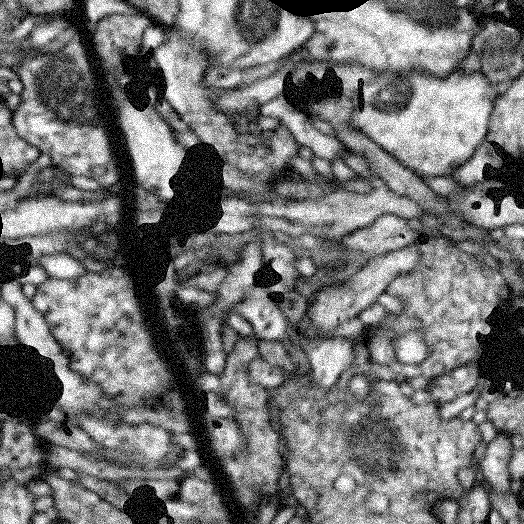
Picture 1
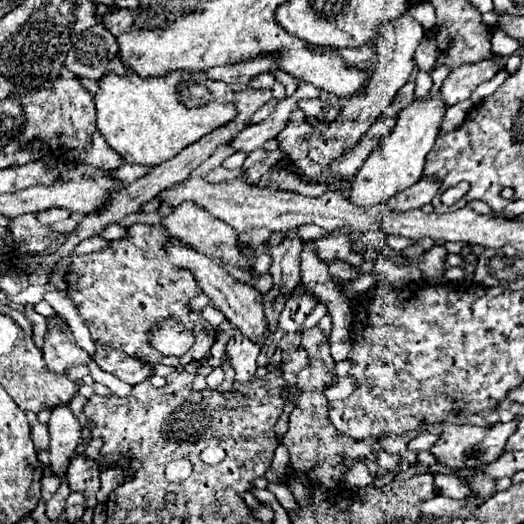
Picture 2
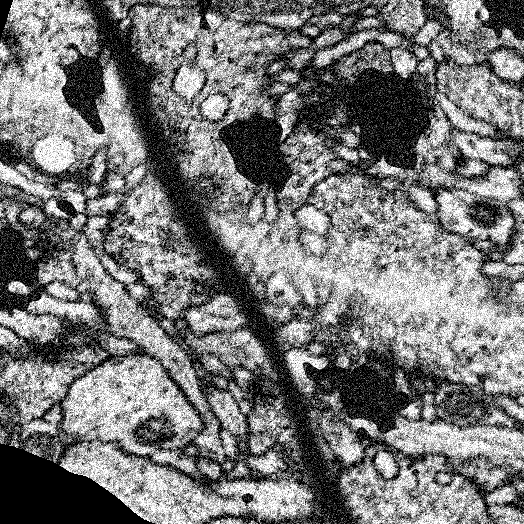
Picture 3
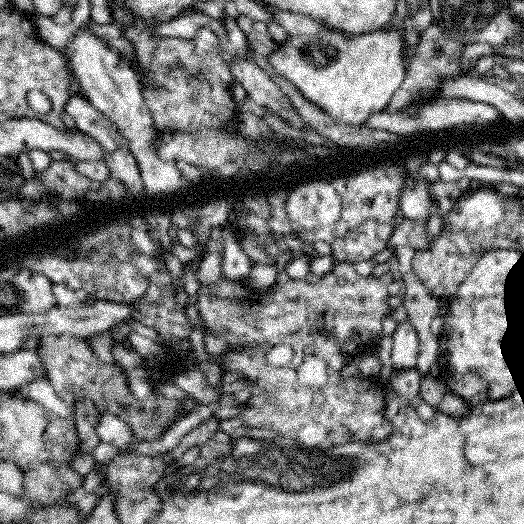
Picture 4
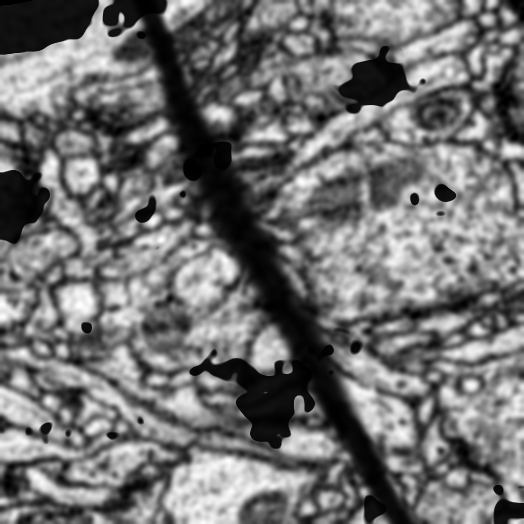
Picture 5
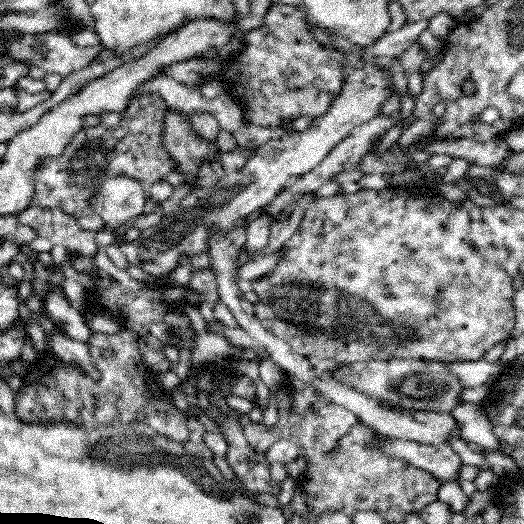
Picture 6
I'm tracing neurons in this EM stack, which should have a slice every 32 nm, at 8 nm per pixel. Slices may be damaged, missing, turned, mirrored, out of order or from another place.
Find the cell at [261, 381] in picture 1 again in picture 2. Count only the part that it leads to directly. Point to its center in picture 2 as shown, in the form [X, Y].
[295, 362]

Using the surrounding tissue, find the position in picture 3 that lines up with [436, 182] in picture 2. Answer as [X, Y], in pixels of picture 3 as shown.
[359, 470]

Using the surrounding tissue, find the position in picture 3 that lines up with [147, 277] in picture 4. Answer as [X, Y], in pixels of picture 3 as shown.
[307, 200]

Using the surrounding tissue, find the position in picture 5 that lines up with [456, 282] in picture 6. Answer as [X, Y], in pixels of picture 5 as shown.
[465, 218]

